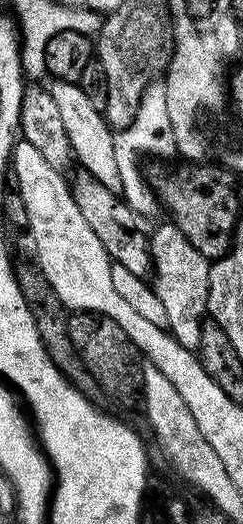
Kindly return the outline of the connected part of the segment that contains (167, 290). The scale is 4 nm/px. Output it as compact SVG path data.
M165 221L148 236L152 286L168 317L168 330L186 349L194 350L199 342L201 316L197 307L199 286L210 282L210 262L187 241L187 237L172 222Z

